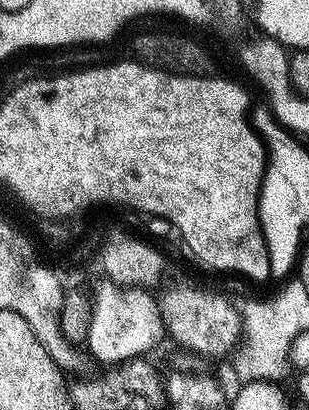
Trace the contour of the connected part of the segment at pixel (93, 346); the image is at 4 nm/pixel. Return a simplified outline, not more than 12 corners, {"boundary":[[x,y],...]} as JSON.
{"boundary":[[105,283],[87,342],[113,367],[164,337],[153,292]]}

